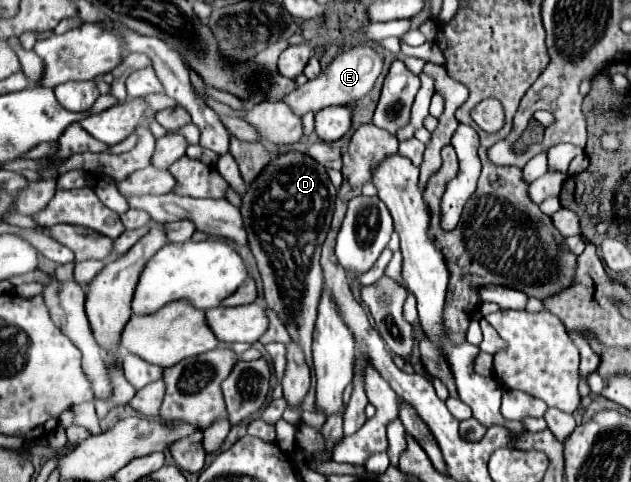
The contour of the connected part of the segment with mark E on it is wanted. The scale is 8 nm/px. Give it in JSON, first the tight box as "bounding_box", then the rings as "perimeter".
{"bounding_box":[284,44,382,116],"perimeter":[[[360,44],[348,52],[342,52],[334,58],[334,62],[328,66],[326,72],[322,72],[318,78],[302,84],[296,88],[296,92],[292,92],[292,96],[286,96],[284,102],[292,108],[292,112],[296,112],[296,116],[304,116],[306,112],[318,112],[326,106],[340,106],[340,104],[348,104],[348,102],[356,102],[358,98],[366,96],[376,78],[382,72],[382,56],[378,52],[372,50],[372,46],[368,44]]]}

